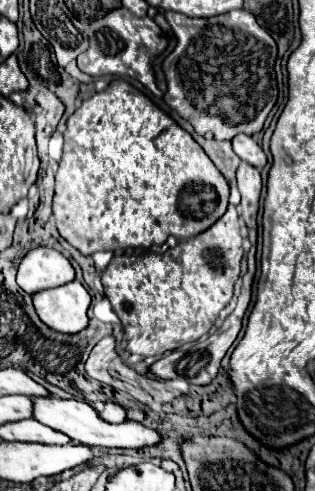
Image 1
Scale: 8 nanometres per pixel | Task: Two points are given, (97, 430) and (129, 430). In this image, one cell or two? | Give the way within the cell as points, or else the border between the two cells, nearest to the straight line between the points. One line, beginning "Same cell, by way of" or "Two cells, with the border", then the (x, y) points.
Same cell, by way of (113, 431)

